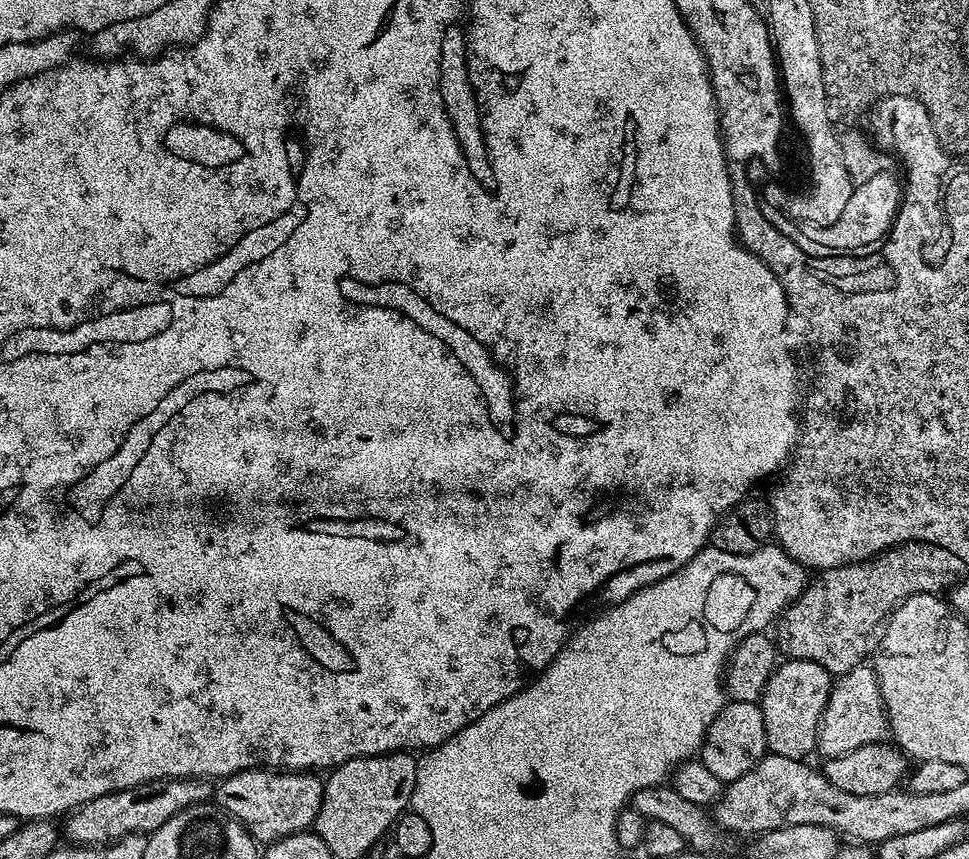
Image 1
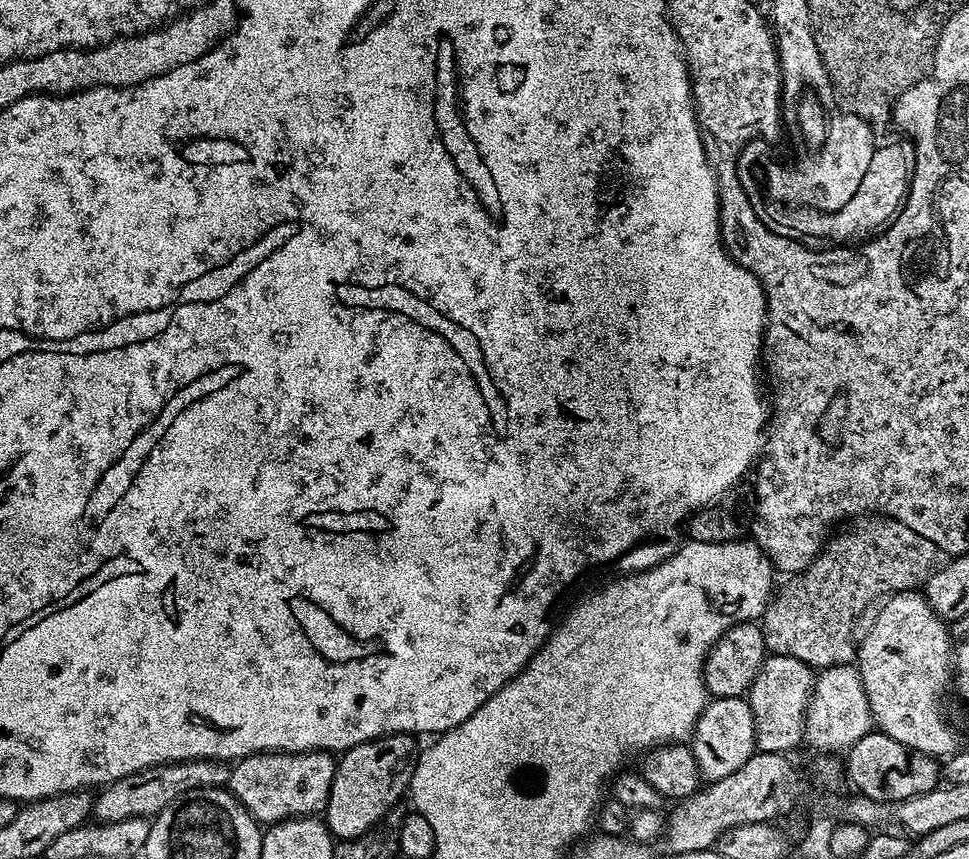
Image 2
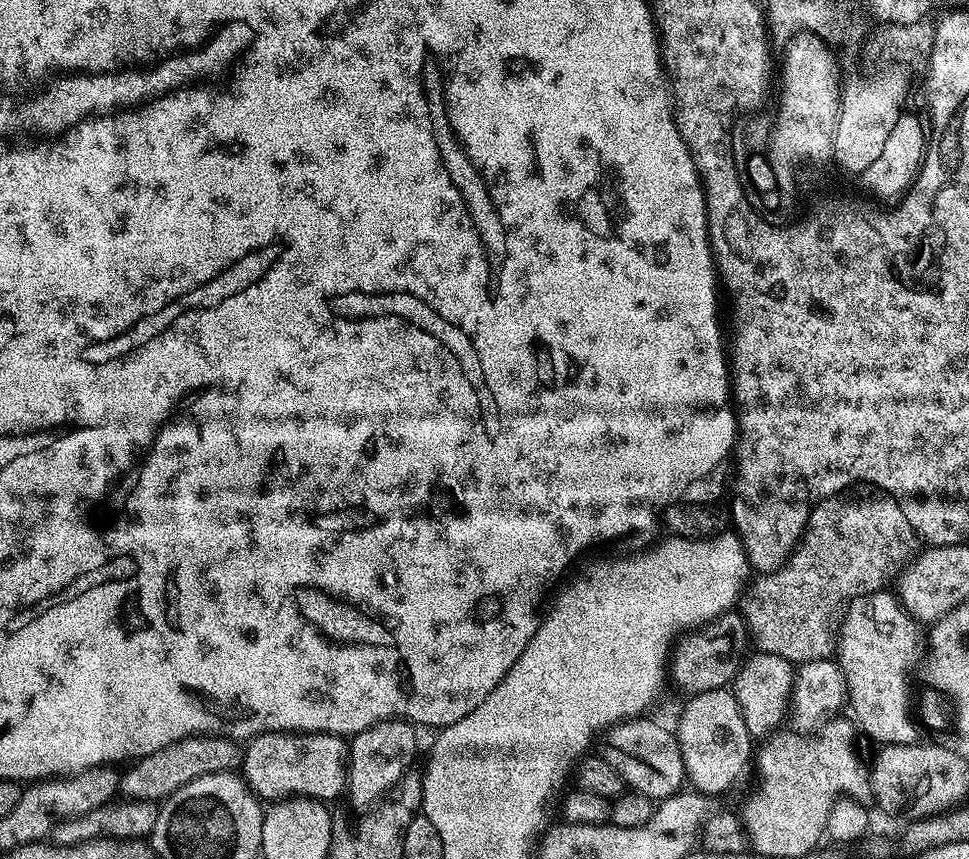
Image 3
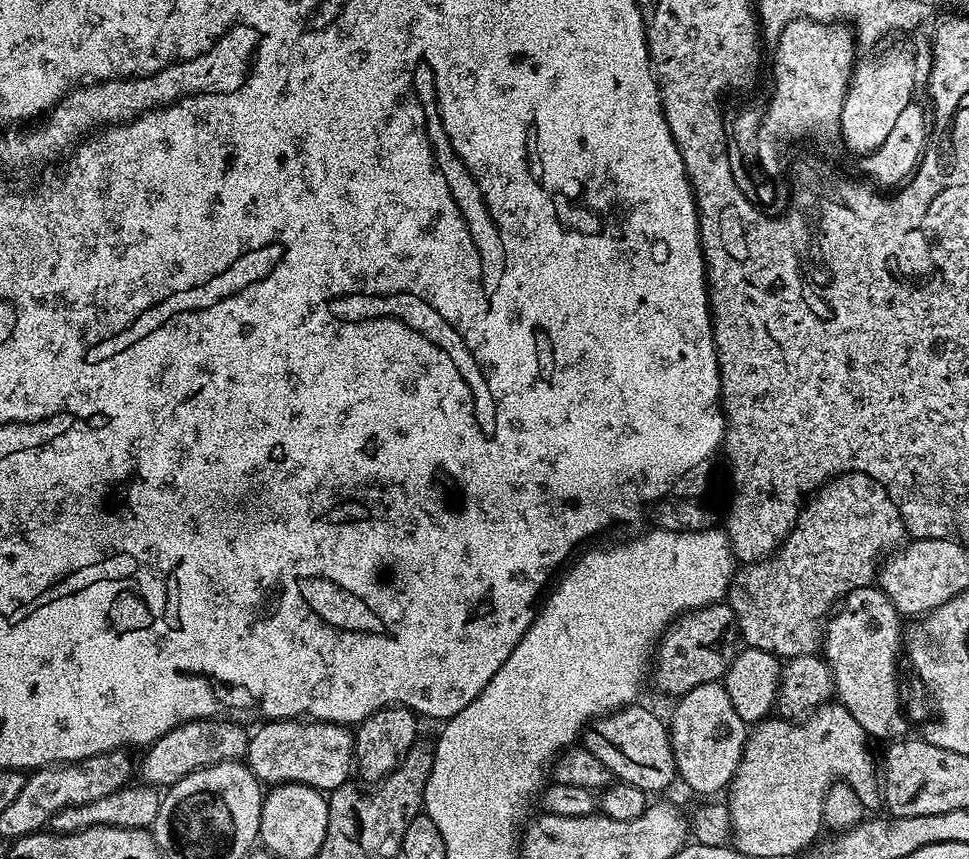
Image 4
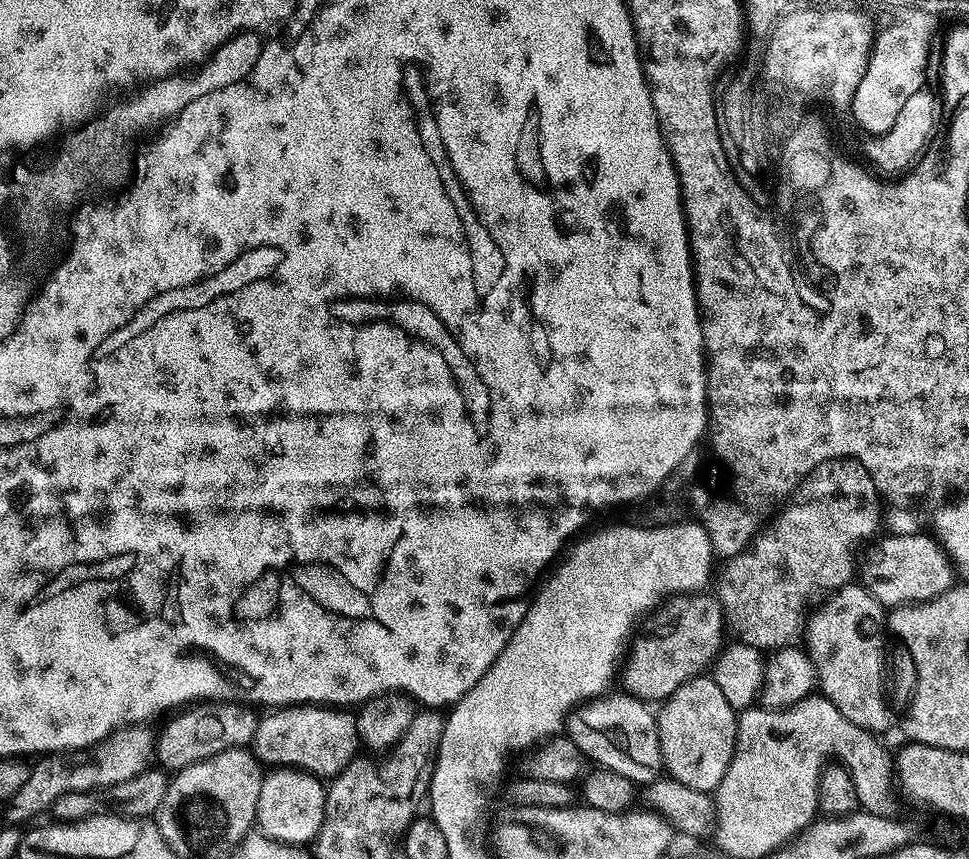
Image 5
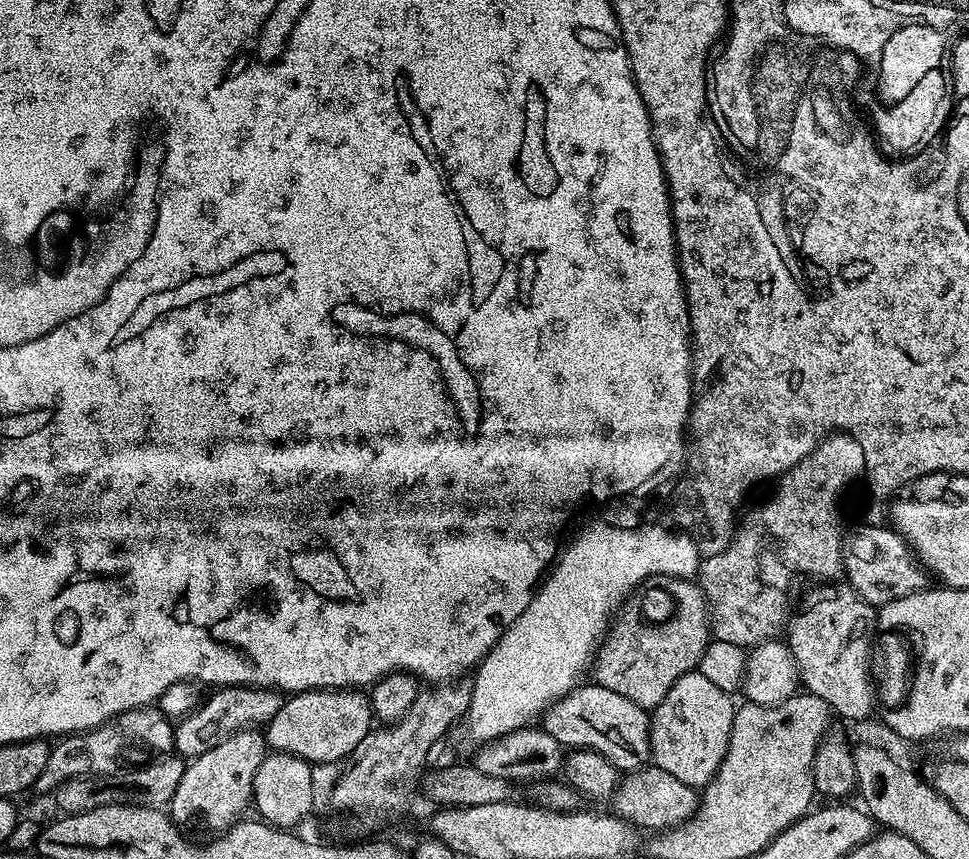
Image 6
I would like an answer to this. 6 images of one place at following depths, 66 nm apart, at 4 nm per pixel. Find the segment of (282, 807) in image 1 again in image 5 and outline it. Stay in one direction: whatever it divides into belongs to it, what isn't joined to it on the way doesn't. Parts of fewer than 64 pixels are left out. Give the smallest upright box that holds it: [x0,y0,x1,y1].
[250,706,361,778]

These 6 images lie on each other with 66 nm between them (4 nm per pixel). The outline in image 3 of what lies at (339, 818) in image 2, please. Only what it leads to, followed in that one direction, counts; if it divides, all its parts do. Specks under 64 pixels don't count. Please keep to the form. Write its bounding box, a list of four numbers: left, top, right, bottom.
[346,720,416,810]

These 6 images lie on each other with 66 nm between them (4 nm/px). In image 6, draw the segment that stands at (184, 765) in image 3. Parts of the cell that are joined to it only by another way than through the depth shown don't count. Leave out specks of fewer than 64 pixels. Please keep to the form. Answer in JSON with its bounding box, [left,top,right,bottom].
[174,686,285,758]

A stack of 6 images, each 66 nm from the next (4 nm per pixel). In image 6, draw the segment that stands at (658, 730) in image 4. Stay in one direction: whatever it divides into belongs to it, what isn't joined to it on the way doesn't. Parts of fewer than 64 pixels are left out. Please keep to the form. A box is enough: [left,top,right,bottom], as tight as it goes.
[542,682,652,770]

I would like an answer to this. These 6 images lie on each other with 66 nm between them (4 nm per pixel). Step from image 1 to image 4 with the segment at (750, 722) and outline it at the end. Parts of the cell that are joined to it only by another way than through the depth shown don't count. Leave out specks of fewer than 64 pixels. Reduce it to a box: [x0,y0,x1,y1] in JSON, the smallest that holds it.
[670,683,749,798]

